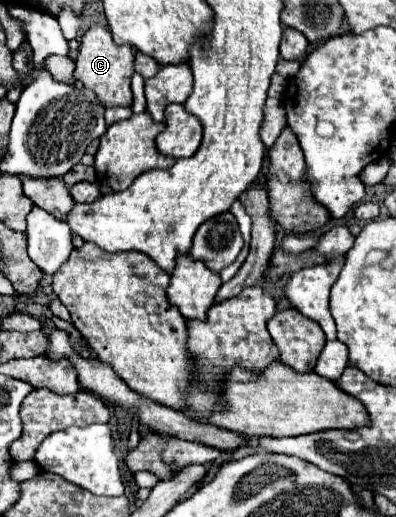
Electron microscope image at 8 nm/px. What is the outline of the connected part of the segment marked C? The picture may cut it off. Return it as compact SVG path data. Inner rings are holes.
M91 25L79 45L79 57L77 57L77 67L75 67L75 79L81 81L87 89L97 93L97 99L105 107L115 107L123 105L129 107L133 93L131 93L131 77L133 77L133 47L131 45L115 45L111 31L103 25Z

